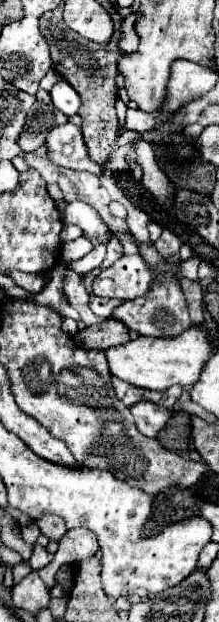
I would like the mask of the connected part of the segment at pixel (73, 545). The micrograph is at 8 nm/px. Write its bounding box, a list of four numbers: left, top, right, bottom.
[36,528,98,590]

